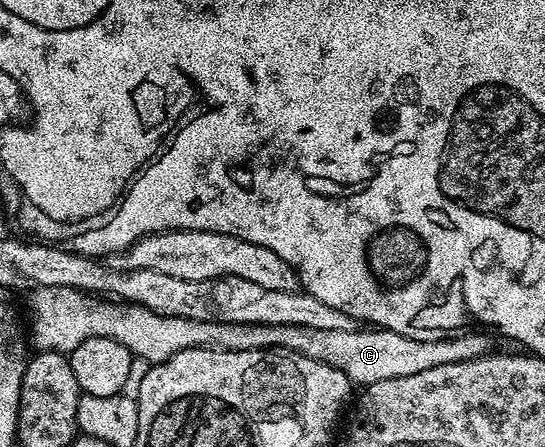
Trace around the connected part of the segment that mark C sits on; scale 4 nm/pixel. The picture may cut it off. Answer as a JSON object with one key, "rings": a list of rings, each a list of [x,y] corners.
{"rings":[[[34,286],[28,291],[30,323],[45,318],[45,351],[56,350],[58,354],[70,355],[83,340],[92,338],[110,338],[123,344],[134,356],[142,358],[144,362],[156,364],[166,362],[180,350],[193,350],[196,346],[208,346],[214,350],[268,350],[270,348],[284,348],[286,351],[302,354],[320,362],[331,364],[339,368],[349,378],[350,383],[364,388],[379,380],[391,380],[395,376],[409,376],[414,372],[423,372],[423,368],[435,368],[439,364],[451,364],[459,360],[471,360],[480,354],[490,353],[491,346],[481,334],[462,333],[455,338],[443,340],[411,340],[407,336],[399,336],[399,332],[382,330],[380,328],[354,328],[351,330],[316,330],[307,326],[240,326],[230,322],[200,322],[187,318],[166,318],[157,314],[146,306],[136,304],[122,304],[120,301],[102,300],[92,293],[77,290],[74,286]]]}

